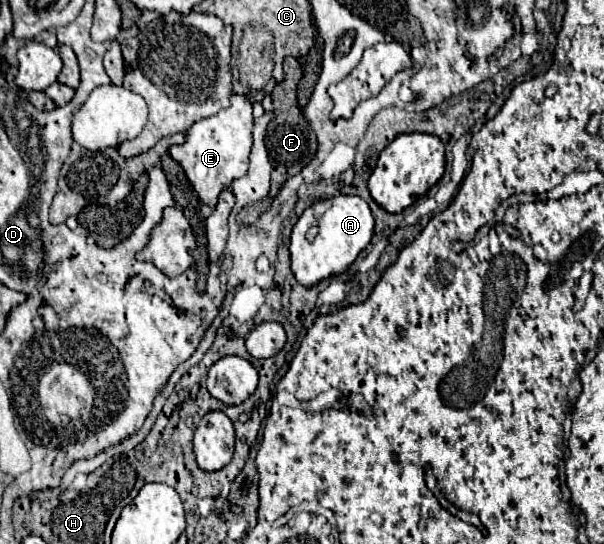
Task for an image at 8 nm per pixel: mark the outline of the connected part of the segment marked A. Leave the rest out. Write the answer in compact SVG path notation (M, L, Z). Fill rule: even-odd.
M339 195L337 203L327 207L327 211L321 215L317 237L313 241L307 241L305 235L313 221L315 221L313 207L307 207L299 217L299 221L293 225L293 233L291 233L291 247L289 247L291 269L295 279L303 287L313 287L333 275L345 273L353 265L357 255L371 243L373 227L375 227L375 219L371 215L369 205L357 195Z

